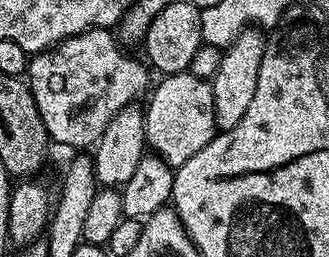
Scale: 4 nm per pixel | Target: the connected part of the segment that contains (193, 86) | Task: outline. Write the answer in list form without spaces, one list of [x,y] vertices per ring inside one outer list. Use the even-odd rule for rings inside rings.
[[[190,70],[164,76],[161,81],[157,88],[155,85],[151,89],[147,97],[149,100],[144,108],[144,138],[147,147],[175,170],[194,158],[194,154],[198,154],[202,146],[210,144],[218,135],[214,90],[209,81],[198,78]]]

